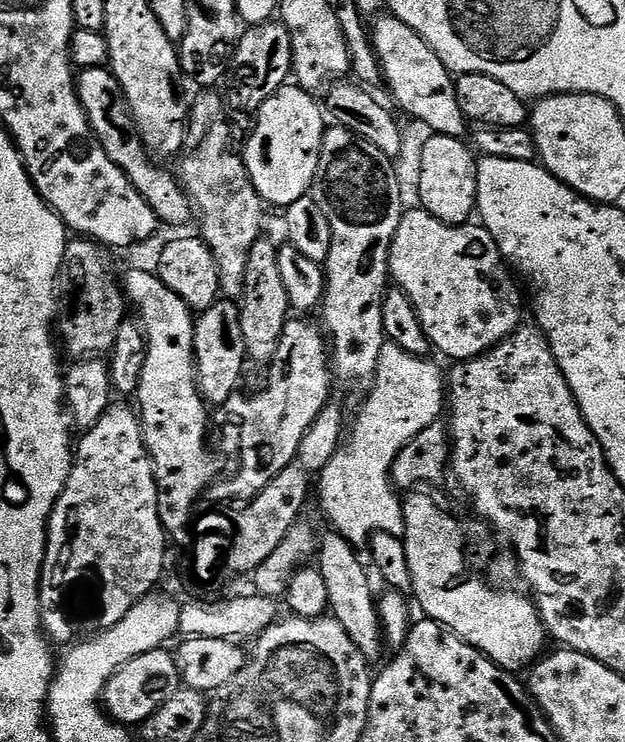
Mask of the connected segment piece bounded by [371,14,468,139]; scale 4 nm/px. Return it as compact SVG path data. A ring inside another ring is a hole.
M384 14L373 23L372 44L379 58L381 73L397 102L410 116L426 124L433 133L465 139L468 121L458 104L455 79L424 39L391 14ZM384 16L384 17L383 17Z

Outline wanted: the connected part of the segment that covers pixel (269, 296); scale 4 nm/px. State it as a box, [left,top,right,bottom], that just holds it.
[240,239,291,365]

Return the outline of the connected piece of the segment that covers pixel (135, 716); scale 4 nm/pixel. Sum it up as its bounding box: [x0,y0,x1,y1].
[104,647,181,726]

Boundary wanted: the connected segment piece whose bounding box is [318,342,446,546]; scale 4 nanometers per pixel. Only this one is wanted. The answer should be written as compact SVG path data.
M391 342L384 343L382 354L378 354L378 366L372 386L372 393L364 400L356 426L353 430L351 427L350 439L336 451L334 458L330 458L318 477L320 508L324 511L325 518L332 523L334 531L353 546L367 545L372 536L379 532L403 537L404 506L397 489L393 487L391 468L406 442L422 434L426 426L437 423L441 419L440 411L443 413L446 408L446 372L432 358L407 353L402 350L402 346Z

